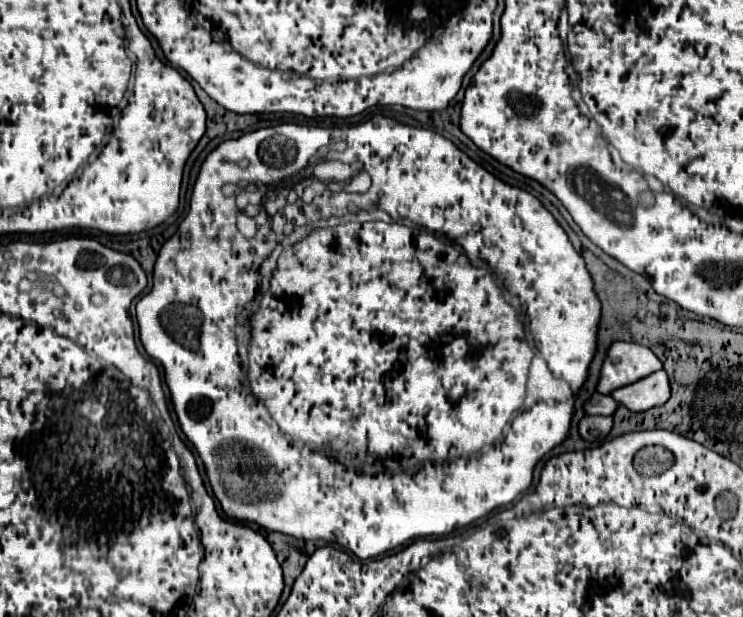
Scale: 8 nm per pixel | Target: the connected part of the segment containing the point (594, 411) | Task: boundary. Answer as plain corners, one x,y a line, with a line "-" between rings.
594,393
594,395
584,403
584,413
586,413
586,415
612,415
616,407
618,407
618,403
614,403
614,399
612,399
610,395

